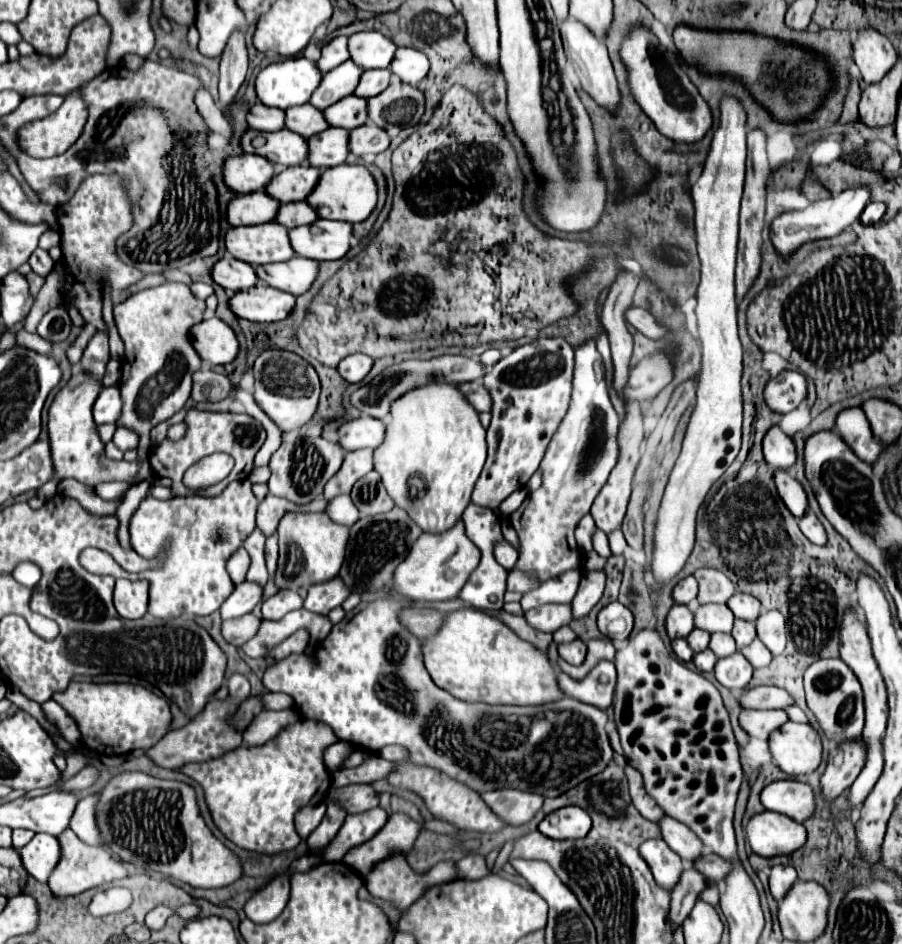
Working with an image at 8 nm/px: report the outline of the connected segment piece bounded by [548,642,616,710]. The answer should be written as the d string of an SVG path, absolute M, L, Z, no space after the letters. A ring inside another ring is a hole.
M552 642L548 649L548 658L556 669L558 684L562 692L570 698L576 698L580 702L588 702L596 708L608 710L612 700L614 700L614 688L616 688L616 668L614 662L602 660L584 680L572 680L568 674L564 674L558 667L556 660L558 657L557 645Z

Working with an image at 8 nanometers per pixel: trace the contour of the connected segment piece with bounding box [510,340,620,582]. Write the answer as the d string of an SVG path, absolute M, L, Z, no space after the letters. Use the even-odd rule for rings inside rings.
M586 340L574 350L572 400L540 464L542 484L538 490L528 494L516 512L510 514L512 528L520 536L518 570L536 572L540 582L544 582L570 568L582 568L582 552L574 540L574 530L580 518L590 512L596 494L616 466L618 424L620 420L610 402L606 368L600 352L596 350L596 340Z

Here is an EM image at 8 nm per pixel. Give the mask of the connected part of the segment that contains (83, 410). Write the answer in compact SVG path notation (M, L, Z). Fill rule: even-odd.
M76 372L68 380L68 384L56 394L48 412L50 448L52 448L56 478L38 488L38 498L50 500L56 494L56 486L62 478L76 478L76 480L82 480L84 484L92 484L92 488L98 482L126 480L132 484L132 480L138 480L140 462L126 462L126 460L114 462L104 456L104 444L96 434L96 424L92 418L92 404L96 402L96 396L100 394L100 390L102 390L102 384L94 376L90 376L88 372Z

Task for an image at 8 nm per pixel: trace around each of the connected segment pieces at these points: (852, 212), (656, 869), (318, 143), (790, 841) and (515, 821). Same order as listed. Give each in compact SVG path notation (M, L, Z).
M850 188L844 190L842 194L830 196L828 200L818 200L812 202L808 208L804 210L792 210L792 212L782 212L780 216L776 216L770 224L770 240L776 248L776 252L782 258L790 258L802 244L806 242L814 242L814 240L824 240L824 238L834 238L838 236L842 230L846 230L852 222L858 220L860 212L866 208L868 204L868 190L866 188Z
M662 838L644 842L638 852L650 866L658 884L672 890L680 878L680 870L684 870L680 856L676 856L676 852L672 852L672 848L668 848Z
M326 128L308 140L308 164L314 168L332 168L346 162L348 136L344 128Z
M770 810L752 816L746 834L752 850L766 858L796 852L806 844L808 836L804 824Z
M512 788L482 792L480 798L486 802L488 808L492 808L492 812L506 826L522 826L530 822L544 804L542 796L536 796L532 792L512 790Z

